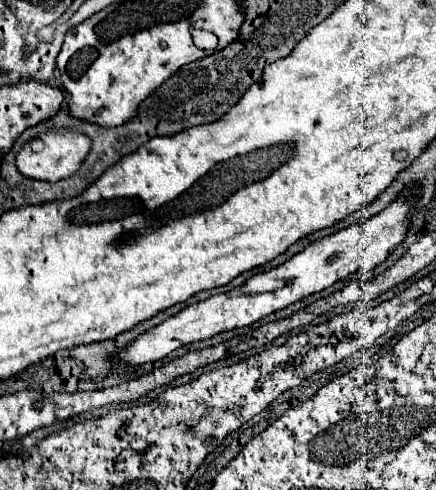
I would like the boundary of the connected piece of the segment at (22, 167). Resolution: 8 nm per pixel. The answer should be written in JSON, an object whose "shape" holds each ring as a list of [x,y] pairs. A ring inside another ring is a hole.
{"shape":[[[49,129],[41,135],[45,141],[45,149],[41,153],[31,151],[31,143],[25,143],[25,147],[17,155],[17,169],[23,175],[29,175],[31,179],[47,179],[47,181],[59,181],[63,177],[69,177],[79,171],[81,163],[85,161],[87,153],[91,151],[91,139],[75,129]]]}

